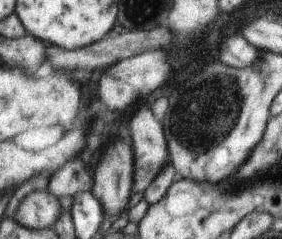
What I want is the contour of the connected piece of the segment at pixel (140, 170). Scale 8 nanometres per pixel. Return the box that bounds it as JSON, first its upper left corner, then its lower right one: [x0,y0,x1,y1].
[130,107,169,193]

